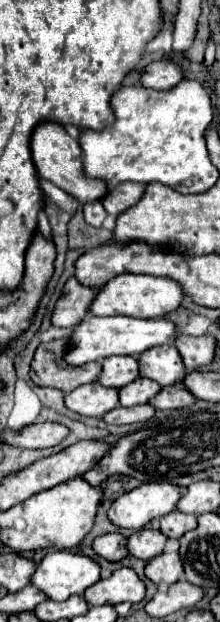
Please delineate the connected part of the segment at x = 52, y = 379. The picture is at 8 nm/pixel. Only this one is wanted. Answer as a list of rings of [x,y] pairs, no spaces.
[[[68,337],[44,343],[36,349],[30,377],[40,387],[54,387],[64,393],[70,393],[72,389],[92,383],[100,375],[98,363],[84,363],[80,367],[70,367],[64,363],[64,353],[68,351]]]

